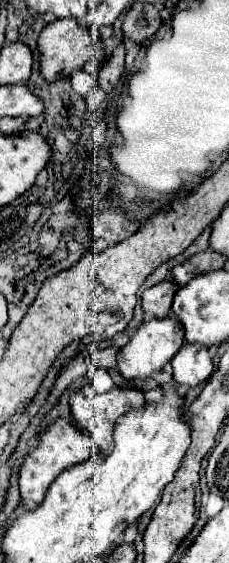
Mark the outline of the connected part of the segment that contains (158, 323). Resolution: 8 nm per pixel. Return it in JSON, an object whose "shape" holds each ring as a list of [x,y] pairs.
{"shape":[[[167,315],[163,319],[151,317],[151,319],[143,321],[139,325],[137,333],[131,337],[131,341],[119,349],[119,355],[117,355],[119,371],[125,379],[151,377],[155,371],[163,369],[169,359],[173,359],[173,355],[181,349],[183,343],[185,343],[185,337],[181,331],[181,323],[177,323],[177,319],[173,319],[173,315]]]}

